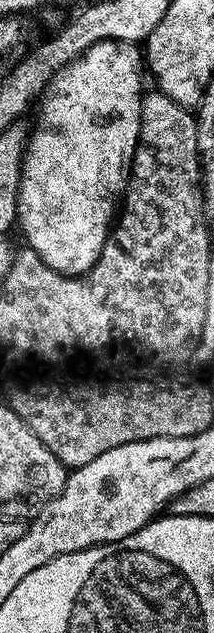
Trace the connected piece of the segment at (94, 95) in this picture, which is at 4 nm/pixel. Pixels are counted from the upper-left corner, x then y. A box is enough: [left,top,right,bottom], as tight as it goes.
[17,40,145,276]

